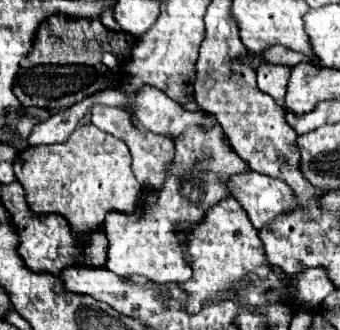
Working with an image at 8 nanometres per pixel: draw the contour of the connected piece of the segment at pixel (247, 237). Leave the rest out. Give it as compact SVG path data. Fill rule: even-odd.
M234 198L210 208L206 220L202 220L202 224L190 234L188 252L190 262L194 264L194 274L186 284L178 284L184 292L190 292L190 308L202 308L206 300L230 300L230 284L234 284L234 280L240 280L246 272L266 276L270 268L262 252L258 230L250 224L246 212Z

